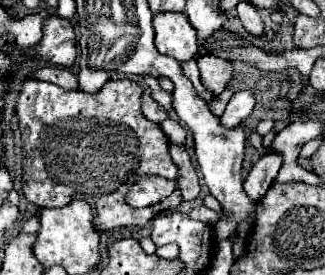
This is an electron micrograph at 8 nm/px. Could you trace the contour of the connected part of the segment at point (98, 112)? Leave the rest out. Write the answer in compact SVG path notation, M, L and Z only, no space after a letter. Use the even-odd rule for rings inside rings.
M26 78L16 100L16 114L22 132L22 150L24 150L24 174L22 174L22 192L28 202L34 202L40 208L62 208L68 202L84 200L94 210L96 230L114 230L124 226L146 226L156 214L174 210L182 202L180 190L174 190L162 202L156 202L148 208L132 208L126 202L130 186L140 176L164 176L168 180L178 178L178 168L170 158L170 140L162 132L160 124L150 122L140 110L142 88L132 80L108 80L98 92L90 94L84 90L64 90L50 82L40 82Z

